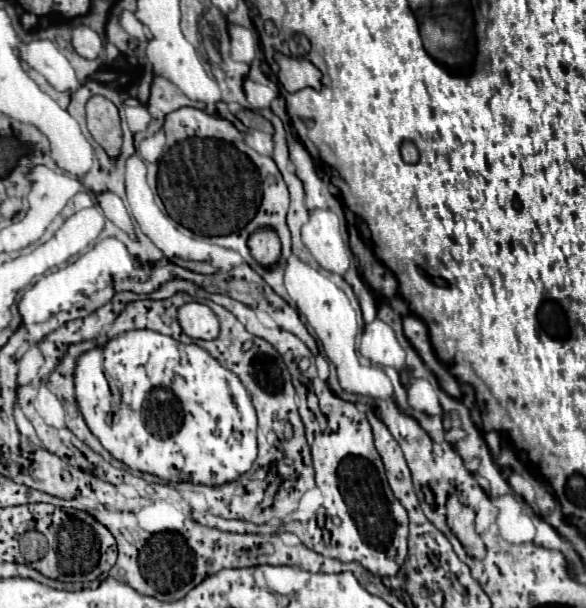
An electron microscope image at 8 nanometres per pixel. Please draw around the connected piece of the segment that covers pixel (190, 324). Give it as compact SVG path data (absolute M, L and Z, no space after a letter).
M186 302L184 306L180 306L178 322L182 330L194 340L198 338L212 340L218 336L218 330L220 330L220 322L216 314L206 304L200 304L200 302Z

